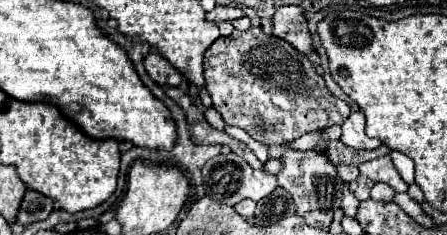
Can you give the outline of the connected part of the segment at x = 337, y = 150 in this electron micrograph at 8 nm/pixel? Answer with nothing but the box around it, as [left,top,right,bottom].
[326,140,391,165]

